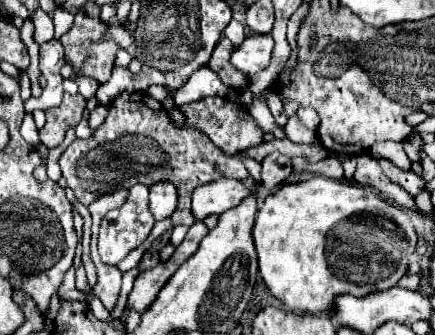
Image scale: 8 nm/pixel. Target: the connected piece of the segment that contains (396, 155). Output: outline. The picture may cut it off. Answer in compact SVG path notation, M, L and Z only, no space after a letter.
M395 142L375 144L375 146L371 146L371 156L373 156L375 160L387 158L387 160L391 160L395 166L399 166L401 170L411 170L411 160L407 158L407 154L405 154L405 150L403 150L403 144L395 144Z

